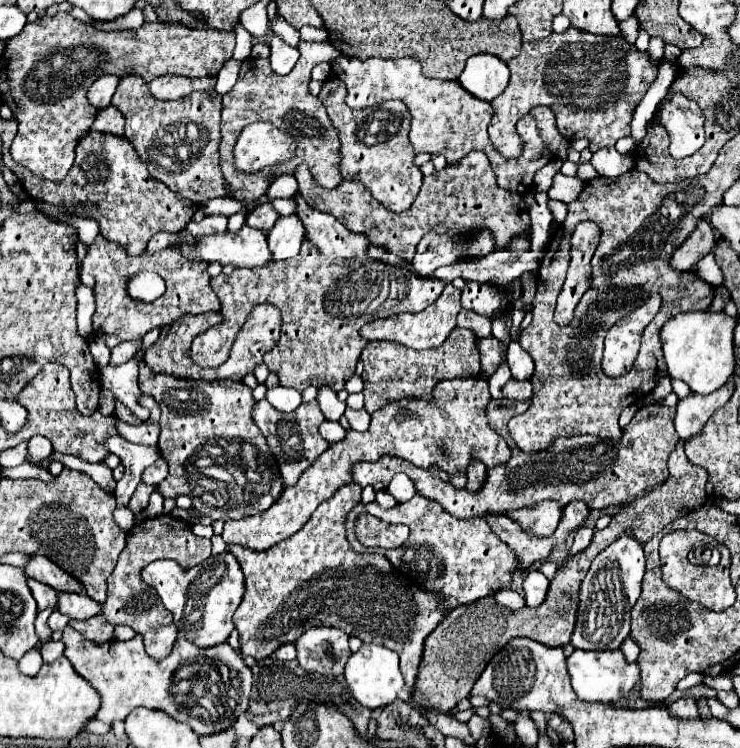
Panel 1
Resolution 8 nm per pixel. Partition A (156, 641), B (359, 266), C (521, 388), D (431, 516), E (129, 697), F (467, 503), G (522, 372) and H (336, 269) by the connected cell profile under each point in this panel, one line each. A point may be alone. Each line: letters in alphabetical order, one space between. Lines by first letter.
A
B H
C
D
E
F
G

